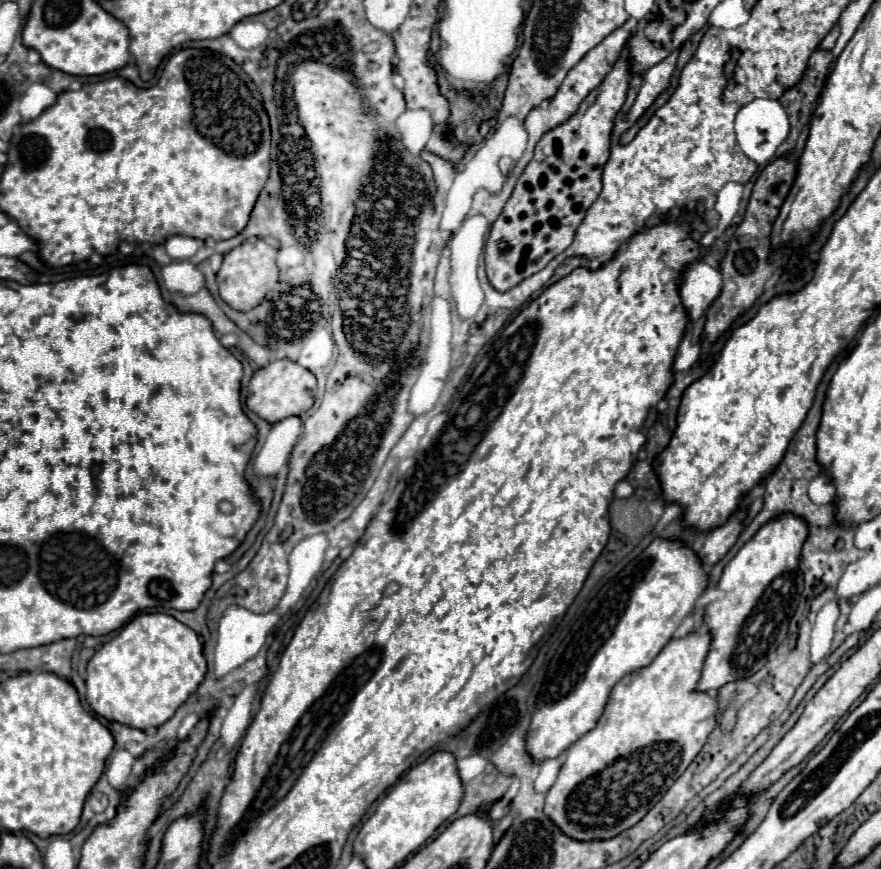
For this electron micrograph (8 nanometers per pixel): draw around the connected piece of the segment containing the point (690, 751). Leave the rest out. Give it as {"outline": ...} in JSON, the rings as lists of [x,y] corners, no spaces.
{"outline":[[[692,632],[680,640],[668,642],[652,664],[630,672],[618,682],[610,692],[600,722],[568,748],[560,774],[546,794],[544,814],[560,832],[572,836],[572,840],[610,840],[638,824],[668,792],[676,778],[682,776],[716,726],[716,698],[706,692],[694,692],[708,648],[710,634]]]}

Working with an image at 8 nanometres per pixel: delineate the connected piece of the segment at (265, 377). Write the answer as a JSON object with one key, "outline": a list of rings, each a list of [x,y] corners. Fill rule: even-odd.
{"outline":[[[278,360],[272,362],[266,368],[260,368],[254,372],[250,384],[248,384],[248,396],[246,406],[256,412],[260,418],[268,420],[270,424],[276,424],[288,416],[300,416],[306,410],[312,408],[316,396],[316,378],[310,370],[298,366],[292,360]]]}

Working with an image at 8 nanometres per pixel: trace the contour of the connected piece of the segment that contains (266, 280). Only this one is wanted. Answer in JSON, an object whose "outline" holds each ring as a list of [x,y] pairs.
{"outline":[[[248,240],[244,244],[240,244],[238,248],[230,250],[228,254],[224,254],[222,260],[222,268],[216,274],[218,280],[218,288],[220,288],[220,296],[222,300],[230,306],[236,308],[238,312],[248,312],[252,310],[256,304],[260,304],[268,290],[278,282],[278,266],[276,266],[276,254],[278,250],[268,246],[262,240]]]}

